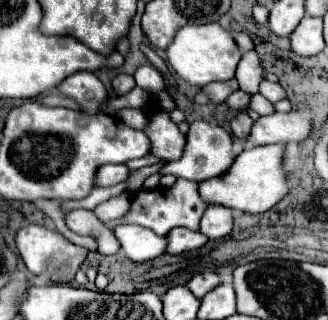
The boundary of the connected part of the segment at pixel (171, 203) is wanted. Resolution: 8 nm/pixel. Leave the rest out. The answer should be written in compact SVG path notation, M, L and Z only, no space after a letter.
M177 177L175 185L169 189L157 187L157 189L149 189L149 191L139 191L137 195L131 197L129 211L121 219L107 221L105 225L109 229L115 229L121 223L131 223L131 225L141 225L141 227L153 229L153 233L161 233L161 235L165 235L173 227L185 227L185 229L195 231L199 227L199 219L205 209L207 209L207 205L201 201L201 197L197 193L197 183Z

